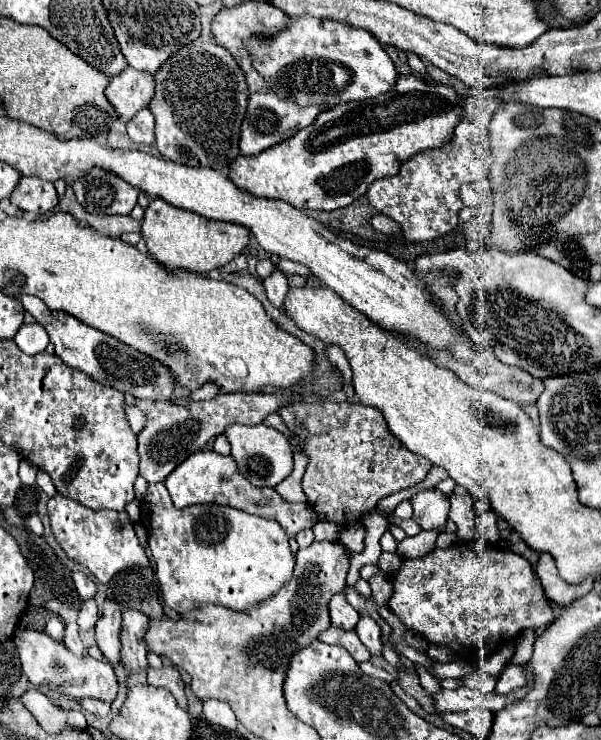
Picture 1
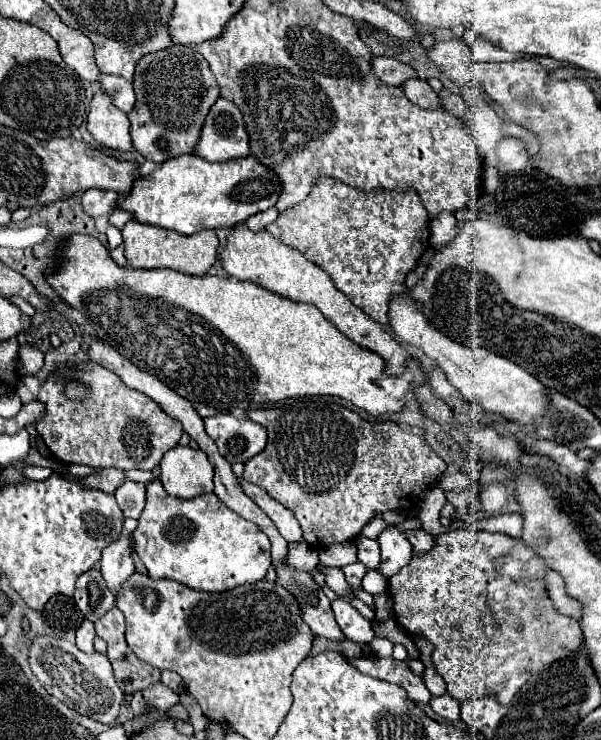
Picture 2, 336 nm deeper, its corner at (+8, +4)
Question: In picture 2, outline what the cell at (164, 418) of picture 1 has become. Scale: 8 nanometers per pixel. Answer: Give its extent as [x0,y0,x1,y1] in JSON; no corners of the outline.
[17,362,183,470]

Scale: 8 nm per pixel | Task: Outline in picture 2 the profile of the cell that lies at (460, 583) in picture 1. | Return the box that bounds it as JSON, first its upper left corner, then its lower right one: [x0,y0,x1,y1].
[387,528,583,704]

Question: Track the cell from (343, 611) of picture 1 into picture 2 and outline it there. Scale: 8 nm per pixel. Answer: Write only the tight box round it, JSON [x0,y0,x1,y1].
[331,598,375,644]

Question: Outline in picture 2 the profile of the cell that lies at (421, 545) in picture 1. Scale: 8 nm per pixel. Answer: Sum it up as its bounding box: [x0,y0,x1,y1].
[357,536,381,569]

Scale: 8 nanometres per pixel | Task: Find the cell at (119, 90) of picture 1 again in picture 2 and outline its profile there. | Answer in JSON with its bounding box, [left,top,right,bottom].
[87,90,131,150]

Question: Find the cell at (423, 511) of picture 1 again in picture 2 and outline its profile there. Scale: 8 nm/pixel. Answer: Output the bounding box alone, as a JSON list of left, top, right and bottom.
[377,528,413,578]

